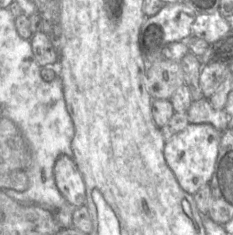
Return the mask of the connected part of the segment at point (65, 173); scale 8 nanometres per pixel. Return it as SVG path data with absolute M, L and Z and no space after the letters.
M61 155L54 165L55 183L67 203L73 208L86 203L84 179L76 165L66 155Z

